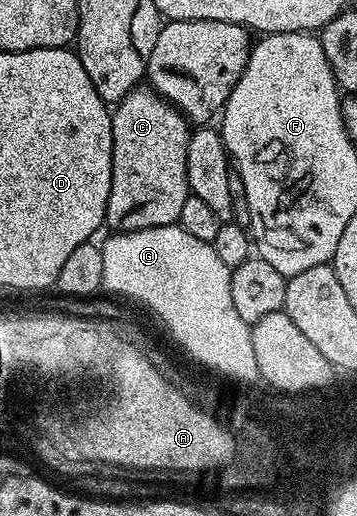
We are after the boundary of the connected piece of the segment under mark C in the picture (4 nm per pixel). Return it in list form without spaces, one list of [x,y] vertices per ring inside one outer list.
[[[148,86],[128,92],[111,115],[111,194],[107,198],[104,227],[115,233],[176,224],[183,202],[191,195],[187,182],[190,121]]]

